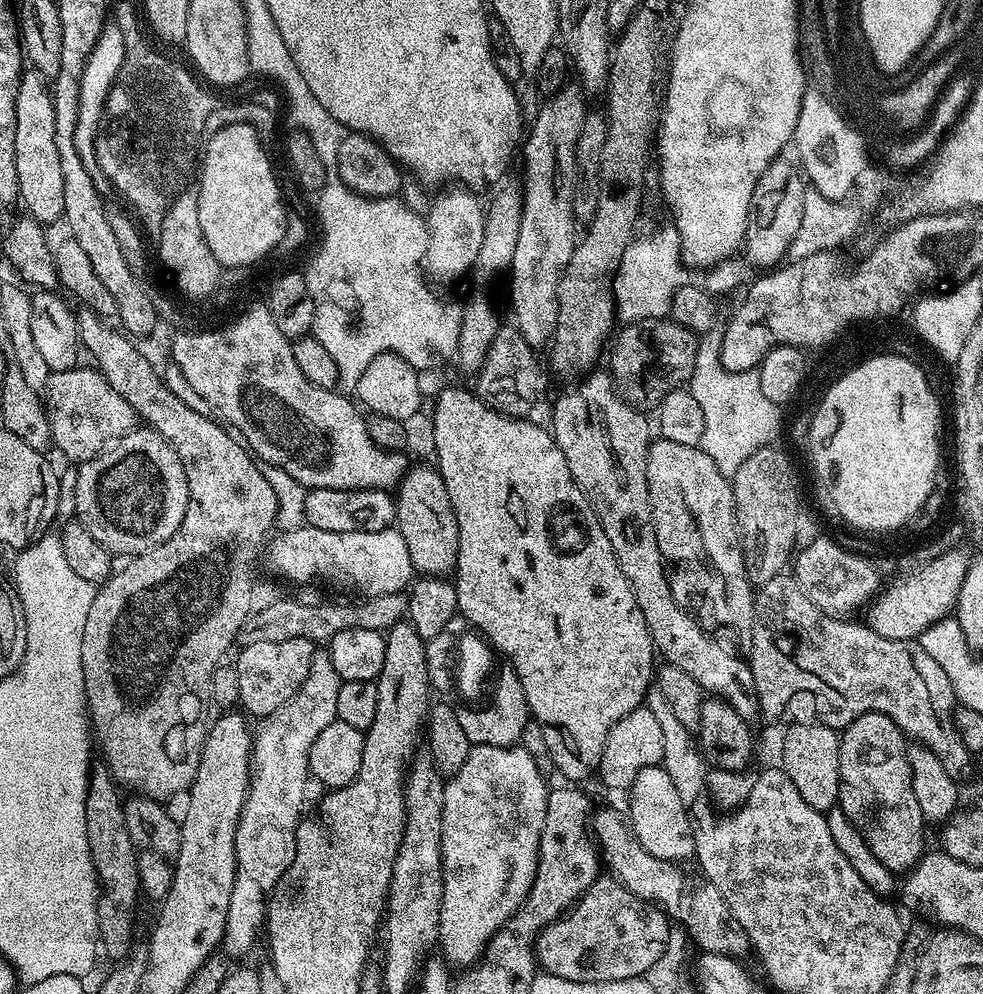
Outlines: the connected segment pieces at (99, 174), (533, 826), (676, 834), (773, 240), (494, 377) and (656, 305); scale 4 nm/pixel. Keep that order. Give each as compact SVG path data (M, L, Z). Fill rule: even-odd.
M115 20L105 21L98 42L95 43L94 50L91 51L90 58L87 59L86 66L83 67L82 78L79 82L78 123L74 130L74 146L78 152L78 158L82 161L82 166L85 167L89 177L93 180L94 190L106 202L112 201L112 198L115 199L116 191L98 164L96 136L103 119L105 100L114 85L117 72L121 68L124 58L125 42L122 37L122 30L119 29Z
M523 746L472 747L458 774L447 777L442 806L442 910L439 951L453 969L467 970L479 960L494 934L523 906L536 881L542 826L550 784Z
M655 764L638 770L638 778L634 778L630 795L632 795L630 823L632 833L638 838L640 845L650 854L654 854L654 858L673 862L691 861L696 855L694 820L690 815L689 805L684 804L682 798L678 798L674 778L666 774L663 766Z
M777 158L770 166L766 166L762 178L758 178L758 186L754 186L742 252L753 269L760 268L756 270L771 270L777 267L789 255L791 243L801 225L808 192L806 180L793 161L792 165L784 159Z
M514 326L500 327L486 350L485 360L475 373L476 395L504 416L531 417L536 403L544 396L544 368L536 356L539 356L537 349L522 338L519 330Z
M674 226L656 228L652 236L637 235L622 254L620 268L616 271L614 291L616 293L616 315L625 325L632 326L635 320L656 320L659 316L667 317L672 310L672 299L679 288L684 288L690 282L689 265L685 264L680 255L680 235Z

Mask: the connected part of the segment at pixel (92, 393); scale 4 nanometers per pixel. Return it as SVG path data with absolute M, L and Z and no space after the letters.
M77 366L65 372L51 373L46 385L46 407L55 451L60 451L66 459L76 460L75 462L93 460L99 452L104 451L121 436L133 431L138 424L136 411L110 386L110 382L106 382L102 373L97 372L92 366Z

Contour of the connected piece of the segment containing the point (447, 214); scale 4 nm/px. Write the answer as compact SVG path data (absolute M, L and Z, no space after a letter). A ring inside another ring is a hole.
M452 186L449 192L444 192L432 204L432 209L426 212L428 226L428 245L424 255L423 267L433 281L448 280L451 276L460 276L464 271L471 269L476 263L478 250L482 250L482 234L484 233L484 217L486 204L479 200L477 193L467 186Z

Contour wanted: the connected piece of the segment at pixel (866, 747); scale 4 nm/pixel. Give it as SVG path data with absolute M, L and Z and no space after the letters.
M867 712L844 725L840 732L840 798L838 807L844 811L846 818L854 822L854 826L870 846L874 858L886 866L894 874L907 873L926 851L924 845L924 828L926 821L922 814L922 806L918 806L918 798L914 795L914 786L910 778L910 762L908 761L908 744L898 725L886 714Z

